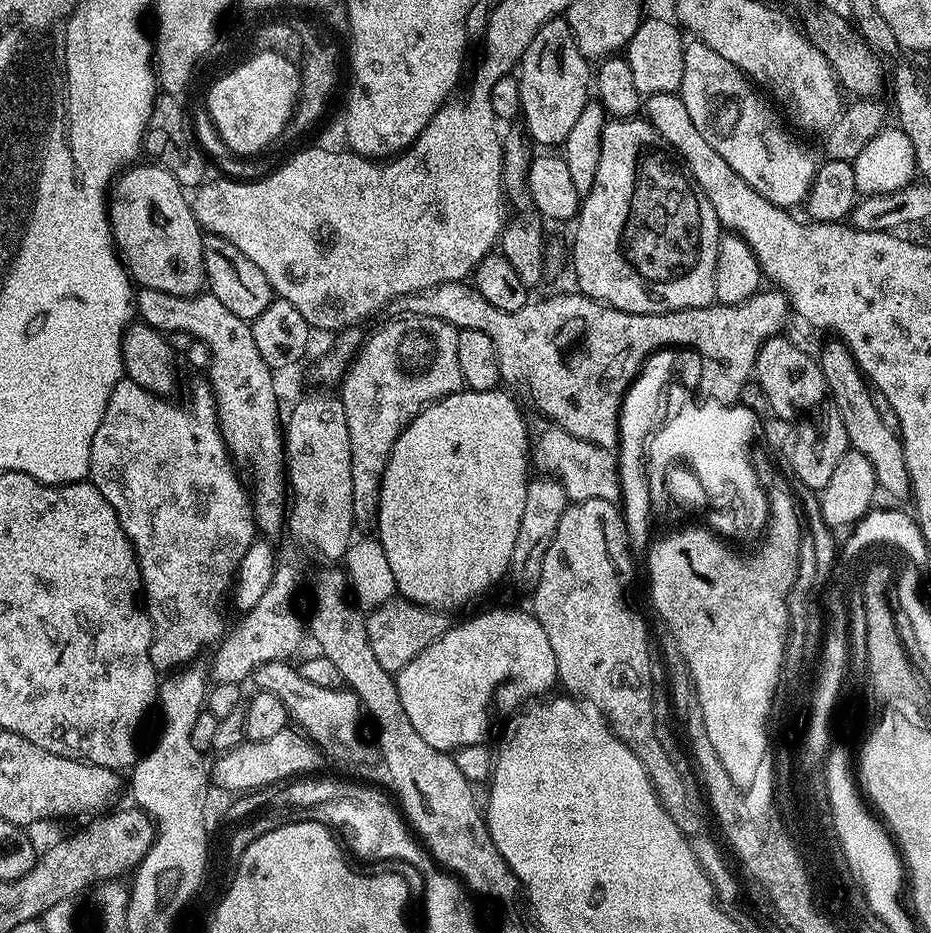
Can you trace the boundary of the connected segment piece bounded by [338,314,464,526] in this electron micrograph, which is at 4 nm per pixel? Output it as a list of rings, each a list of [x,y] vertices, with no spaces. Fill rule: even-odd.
[[[404,314],[396,319],[400,320],[382,325],[361,343],[338,388],[350,430],[353,518],[360,526],[375,525],[380,509],[380,479],[402,430],[423,408],[464,388],[462,369],[458,367],[458,329],[442,318]]]

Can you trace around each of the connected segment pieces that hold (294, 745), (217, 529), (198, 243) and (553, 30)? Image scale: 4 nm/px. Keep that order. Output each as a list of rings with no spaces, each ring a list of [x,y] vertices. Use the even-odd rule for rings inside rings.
[[[289,726],[278,730],[274,738],[266,738],[266,742],[254,742],[245,739],[244,743],[234,746],[230,750],[219,753],[217,760],[210,764],[210,780],[220,788],[225,788],[231,794],[251,793],[253,790],[264,790],[267,784],[291,781],[293,778],[312,774],[322,759],[322,752],[312,740]]]
[[[119,380],[110,394],[110,402],[106,402],[106,414],[102,414],[102,422],[98,422],[98,430],[94,430],[94,442],[90,446],[90,466],[87,479],[114,506],[114,514],[118,514],[118,522],[128,536],[132,549],[136,552],[136,562],[140,567],[140,586],[142,589],[142,604],[152,623],[152,645],[150,646],[150,662],[157,673],[164,674],[169,670],[179,670],[191,665],[192,660],[207,644],[215,645],[225,635],[226,625],[220,617],[220,599],[224,591],[231,589],[234,584],[236,571],[240,568],[246,550],[257,535],[256,521],[252,519],[252,502],[249,489],[240,480],[236,480],[237,469],[230,459],[229,453],[218,443],[217,437],[212,436],[200,424],[216,424],[216,401],[212,399],[212,389],[207,383],[201,382],[192,392],[192,412],[188,408],[179,408],[171,404],[171,399],[156,396],[133,380]]]
[[[151,162],[140,163],[123,169],[110,192],[108,218],[114,247],[128,269],[129,277],[139,287],[166,290],[168,294],[179,296],[195,296],[206,284],[201,226],[192,213],[185,189],[181,188],[174,174]]]
[[[557,18],[546,22],[530,38],[524,57],[518,65],[520,81],[520,110],[523,127],[537,145],[563,145],[574,130],[574,124],[582,110],[590,103],[590,89],[594,84],[594,72],[590,61],[578,50],[576,36],[567,19]]]

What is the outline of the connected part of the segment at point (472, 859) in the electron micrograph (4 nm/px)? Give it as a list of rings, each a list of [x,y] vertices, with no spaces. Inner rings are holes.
[[[336,566],[324,567],[328,568],[322,569],[312,580],[312,613],[306,616],[306,628],[320,647],[317,648],[319,655],[334,662],[343,683],[360,700],[363,711],[372,715],[372,720],[376,723],[375,743],[378,745],[378,756],[380,760],[384,759],[384,768],[392,779],[392,788],[397,796],[395,799],[404,820],[441,869],[455,874],[473,893],[481,892],[484,896],[493,896],[506,907],[514,907],[516,895],[519,897],[522,892],[520,879],[512,873],[502,854],[498,854],[490,838],[485,813],[476,809],[476,796],[472,793],[475,792],[474,786],[464,777],[462,770],[458,770],[455,759],[449,753],[434,750],[434,746],[430,746],[430,742],[425,742],[422,734],[414,730],[410,718],[406,718],[406,710],[402,710],[402,698],[398,698],[393,673],[382,670],[382,666],[378,666],[378,658],[374,658],[372,640],[366,634],[365,613],[350,599],[345,573]]]

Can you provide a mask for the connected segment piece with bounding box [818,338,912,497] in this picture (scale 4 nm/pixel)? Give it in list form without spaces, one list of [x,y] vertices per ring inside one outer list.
[[[832,338],[832,341],[821,350],[820,356],[818,355],[818,363],[826,378],[826,386],[834,406],[842,418],[842,426],[846,426],[849,449],[862,454],[862,458],[870,462],[881,493],[889,492],[892,496],[907,497],[912,491],[912,483],[906,470],[904,444],[900,441],[899,435],[891,432],[882,423],[882,418],[878,418],[877,401],[872,401],[873,389],[866,383],[866,377],[852,357],[852,352],[844,345],[843,340]]]

